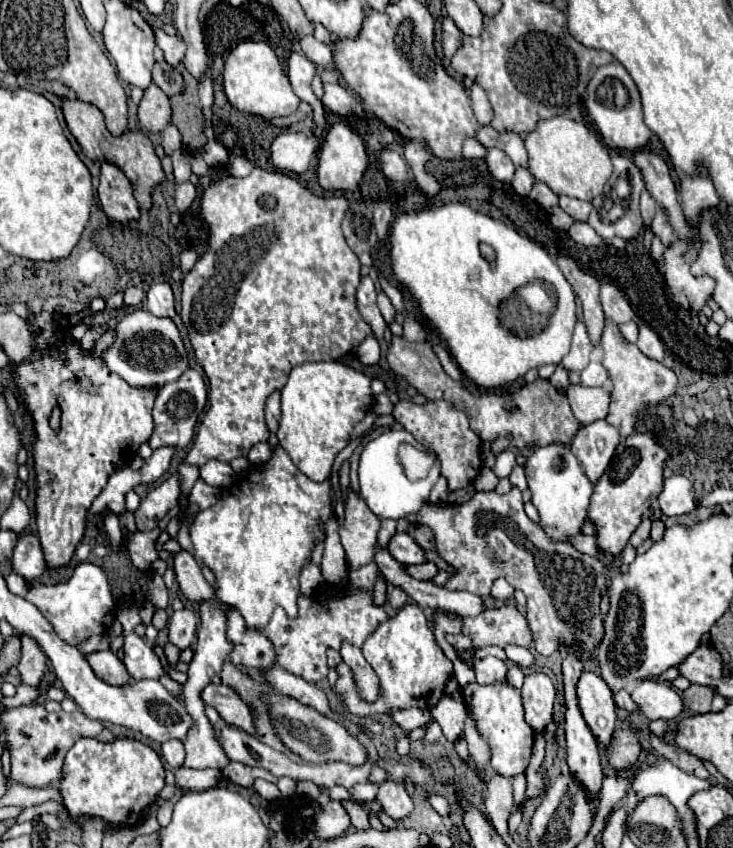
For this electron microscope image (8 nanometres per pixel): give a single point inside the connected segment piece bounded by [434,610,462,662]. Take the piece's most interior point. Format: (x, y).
(443, 624)

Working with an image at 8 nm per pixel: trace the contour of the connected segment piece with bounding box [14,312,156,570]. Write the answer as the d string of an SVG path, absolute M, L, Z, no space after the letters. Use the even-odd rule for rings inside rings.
M46 312L34 314L34 338L40 352L34 354L30 364L20 364L14 372L16 386L22 390L22 398L28 404L28 410L36 424L36 444L34 444L34 462L36 462L36 524L38 538L44 552L44 560L48 568L62 568L74 556L74 550L82 538L86 512L92 506L94 498L102 492L112 472L124 468L132 462L142 442L148 442L152 434L152 406L156 398L156 390L152 388L132 388L118 374L110 372L102 358L92 358L90 352L82 352L78 344L66 338L66 330L58 330L52 322L52 316ZM62 352L64 360L54 354ZM54 406L60 408L60 430L54 432L48 424Z

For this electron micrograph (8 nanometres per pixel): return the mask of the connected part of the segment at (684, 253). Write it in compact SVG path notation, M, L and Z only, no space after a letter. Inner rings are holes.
M676 240L664 252L664 276L666 276L668 288L672 290L674 300L680 306L684 306L692 312L702 310L710 318L712 310L708 308L706 300L712 294L714 280L708 276L702 276L702 278L692 276L688 260L696 258L694 252L696 252L696 248L692 248L690 244Z

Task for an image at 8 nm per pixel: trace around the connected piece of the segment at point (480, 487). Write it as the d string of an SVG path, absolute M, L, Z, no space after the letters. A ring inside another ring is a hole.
M482 468L472 486L476 492L486 492L486 490L494 490L496 484L498 484L498 476L490 468Z

